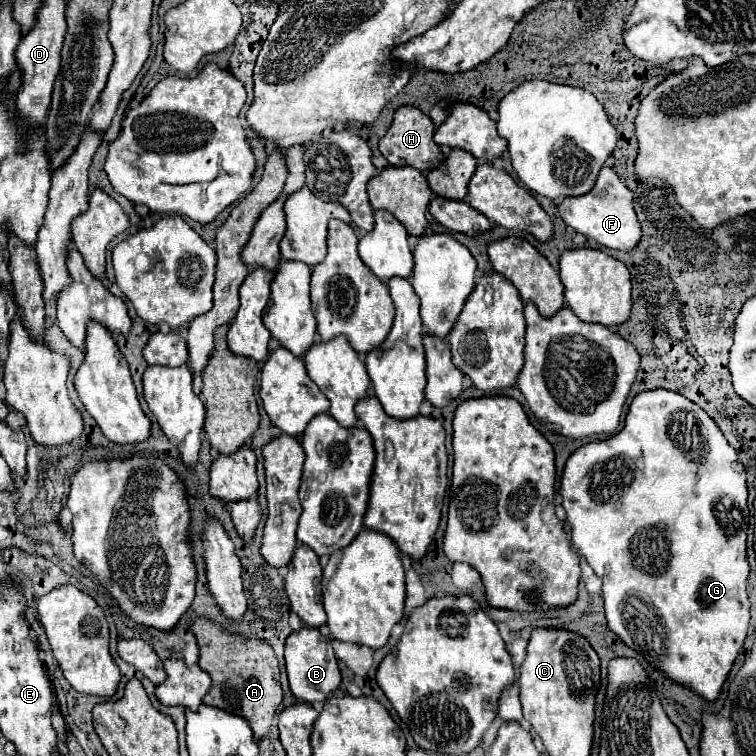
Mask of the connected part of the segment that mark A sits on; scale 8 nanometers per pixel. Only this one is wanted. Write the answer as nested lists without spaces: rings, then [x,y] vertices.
[[[198,617],[192,623],[192,633],[200,647],[198,665],[212,677],[212,687],[204,697],[204,703],[248,719],[254,737],[260,739],[270,729],[276,707],[282,703],[280,671],[274,649],[260,637],[244,637],[224,631],[208,617]]]

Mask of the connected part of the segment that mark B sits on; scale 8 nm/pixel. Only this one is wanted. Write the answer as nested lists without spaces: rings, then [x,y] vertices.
[[[304,627],[302,631],[296,631],[286,639],[286,671],[294,697],[306,703],[326,701],[340,685],[340,669],[334,657],[332,641],[328,637],[322,637],[314,627]]]

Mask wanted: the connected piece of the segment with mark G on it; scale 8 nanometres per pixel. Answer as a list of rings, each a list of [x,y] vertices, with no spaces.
[[[652,389],[646,393],[640,393],[634,397],[630,411],[626,415],[624,429],[606,439],[606,441],[594,441],[570,455],[566,461],[564,473],[562,473],[562,507],[566,509],[566,519],[570,523],[570,537],[572,543],[580,549],[580,553],[586,557],[588,565],[594,569],[594,573],[602,579],[604,587],[604,605],[606,605],[606,621],[608,629],[614,631],[630,649],[640,651],[648,659],[648,663],[662,671],[670,681],[688,687],[692,693],[702,697],[704,701],[714,703],[722,691],[722,685],[734,665],[734,659],[738,657],[746,631],[750,621],[750,601],[746,595],[746,579],[750,573],[748,561],[746,561],[746,531],[748,531],[748,489],[746,489],[746,471],[740,463],[734,447],[728,445],[726,437],[718,429],[718,425],[692,401],[682,397],[680,393],[666,391],[666,389]]]

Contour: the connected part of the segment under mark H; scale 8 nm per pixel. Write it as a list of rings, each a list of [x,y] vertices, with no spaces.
[[[400,107],[396,113],[394,113],[394,121],[392,121],[392,127],[388,129],[388,133],[380,139],[380,153],[386,157],[386,161],[394,167],[414,167],[422,173],[430,171],[432,167],[440,165],[444,161],[444,153],[442,149],[434,143],[434,123],[432,119],[422,113],[420,109],[416,107]]]

